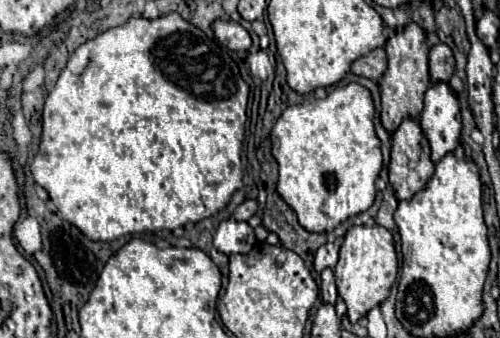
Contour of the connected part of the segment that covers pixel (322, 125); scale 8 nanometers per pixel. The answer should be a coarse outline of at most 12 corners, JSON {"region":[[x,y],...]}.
{"region":[[350,82],[272,128],[278,192],[310,232],[368,210],[376,108]]}

